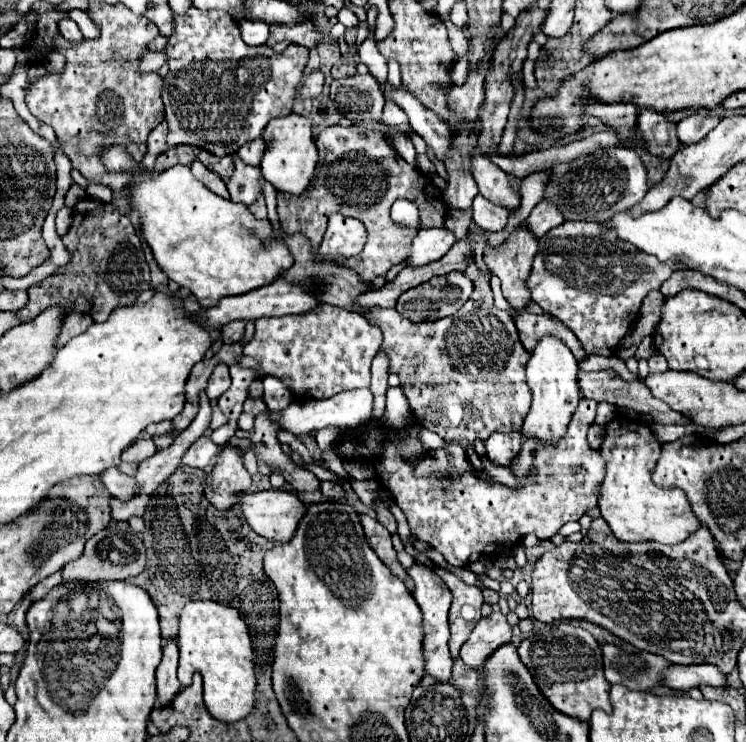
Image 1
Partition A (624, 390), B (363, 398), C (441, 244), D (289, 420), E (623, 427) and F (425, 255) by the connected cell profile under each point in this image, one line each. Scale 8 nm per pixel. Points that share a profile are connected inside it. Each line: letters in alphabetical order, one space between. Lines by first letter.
A
B D
C F
E

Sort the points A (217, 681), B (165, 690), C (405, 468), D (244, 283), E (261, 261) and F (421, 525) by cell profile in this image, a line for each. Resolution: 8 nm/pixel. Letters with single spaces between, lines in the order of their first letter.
A
B
C F
D E

